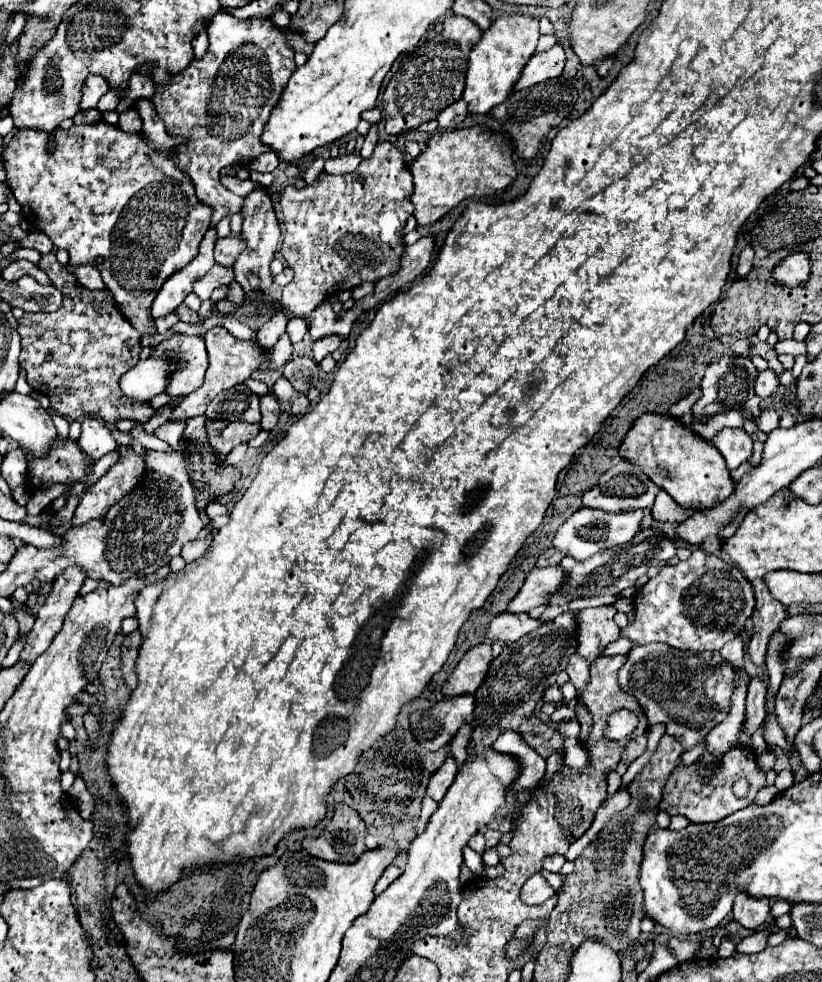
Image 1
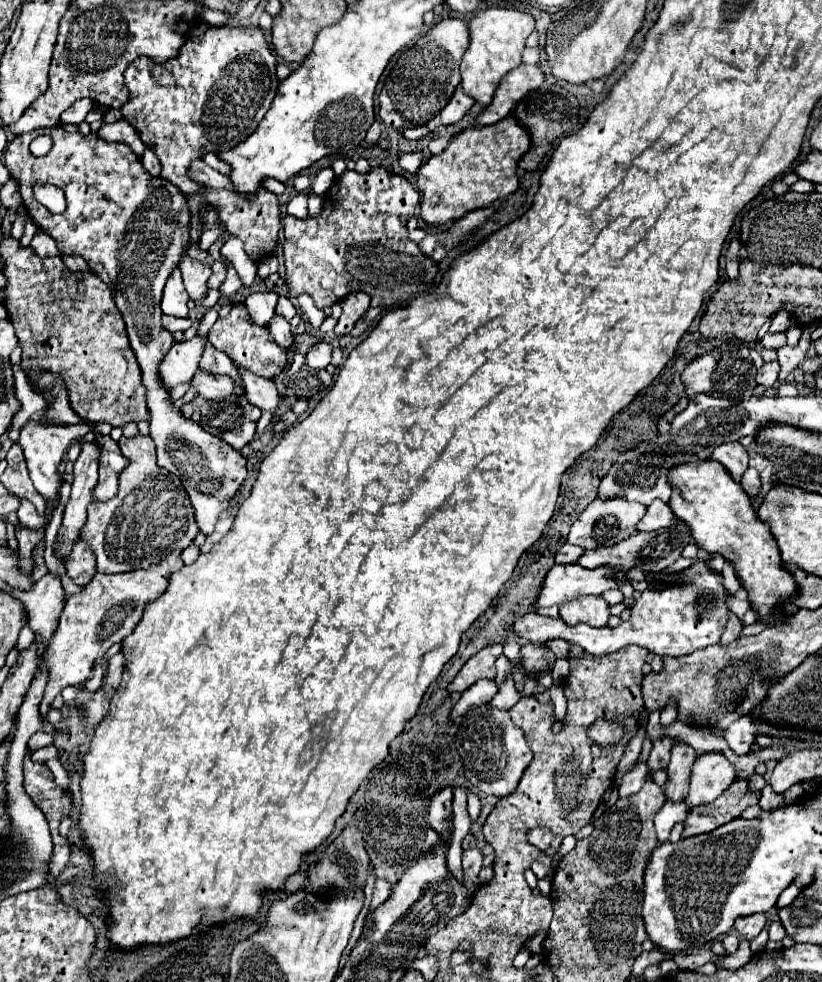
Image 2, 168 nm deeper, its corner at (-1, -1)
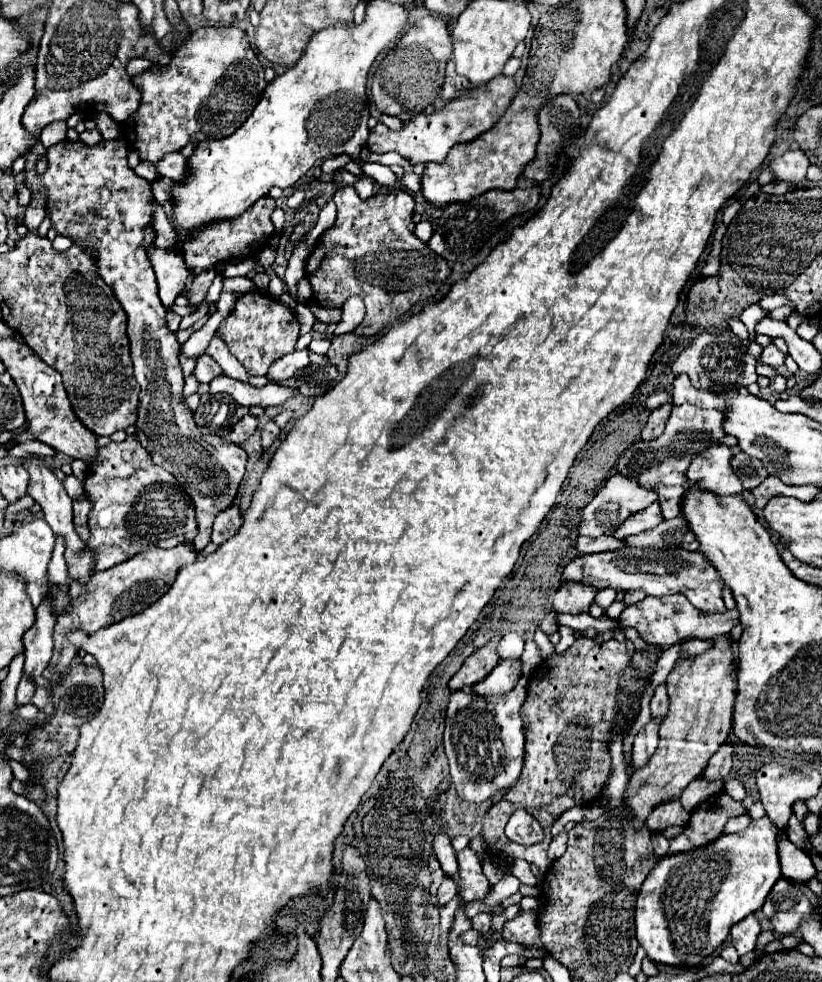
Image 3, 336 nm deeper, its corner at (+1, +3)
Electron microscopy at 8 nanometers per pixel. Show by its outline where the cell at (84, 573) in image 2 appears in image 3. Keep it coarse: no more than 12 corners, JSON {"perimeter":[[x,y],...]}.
{"perimeter":[[88,497],[74,501],[74,529],[88,539]]}

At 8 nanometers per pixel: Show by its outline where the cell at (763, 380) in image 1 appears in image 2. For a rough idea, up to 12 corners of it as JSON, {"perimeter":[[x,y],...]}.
{"perimeter":[[778,361],[764,363],[756,383],[772,387],[778,381]]}

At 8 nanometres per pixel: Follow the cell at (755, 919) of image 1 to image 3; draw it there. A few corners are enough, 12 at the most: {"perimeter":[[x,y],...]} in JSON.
{"perimeter":[[744,917],[730,929],[738,955],[754,951],[760,923]]}

